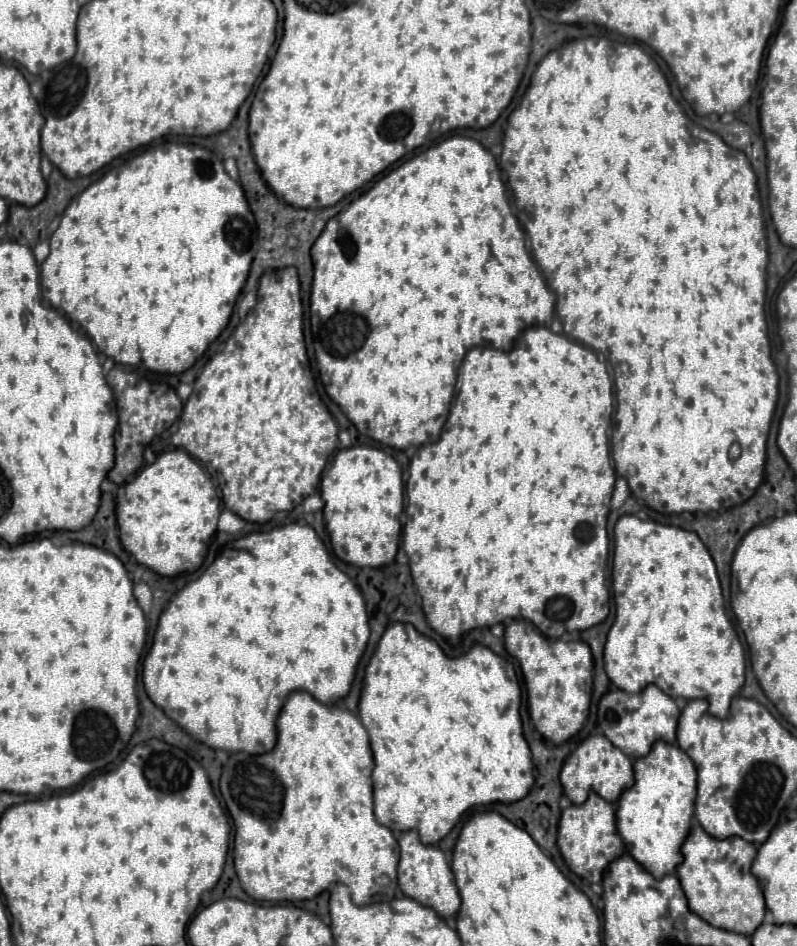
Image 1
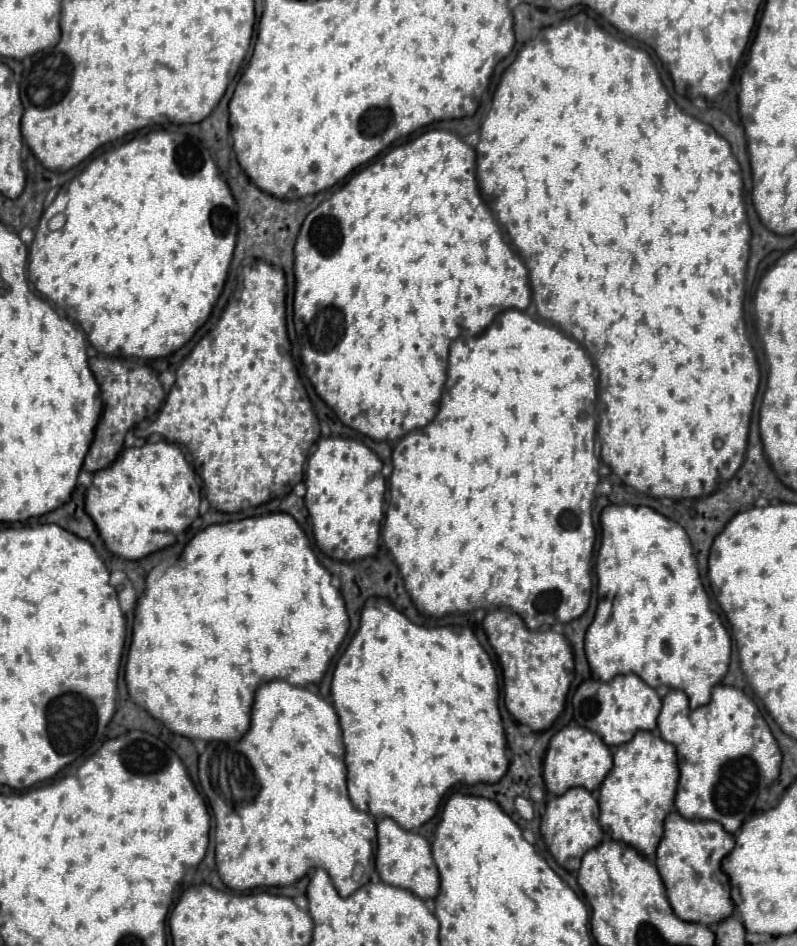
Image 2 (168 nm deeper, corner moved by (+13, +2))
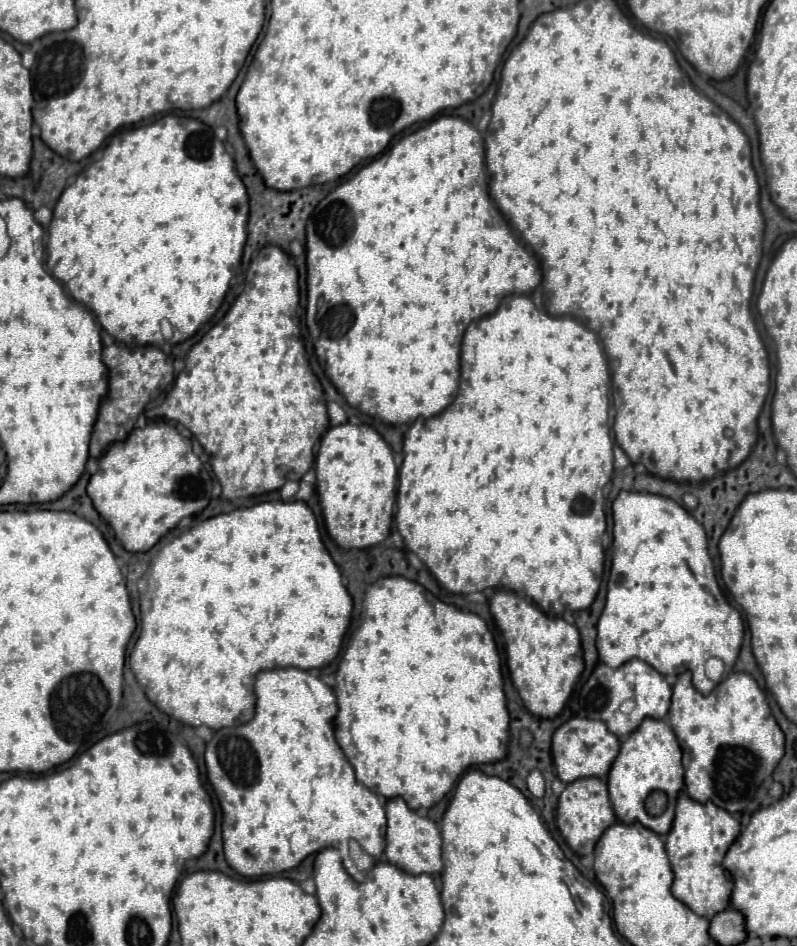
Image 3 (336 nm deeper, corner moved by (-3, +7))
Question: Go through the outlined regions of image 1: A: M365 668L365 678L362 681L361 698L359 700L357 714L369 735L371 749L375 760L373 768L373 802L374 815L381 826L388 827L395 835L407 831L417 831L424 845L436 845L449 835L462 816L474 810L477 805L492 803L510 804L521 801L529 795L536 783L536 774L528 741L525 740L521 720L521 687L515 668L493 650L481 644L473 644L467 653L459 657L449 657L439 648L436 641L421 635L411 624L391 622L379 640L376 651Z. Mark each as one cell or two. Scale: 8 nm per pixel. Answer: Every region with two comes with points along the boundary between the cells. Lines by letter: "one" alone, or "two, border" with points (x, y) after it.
A: one

